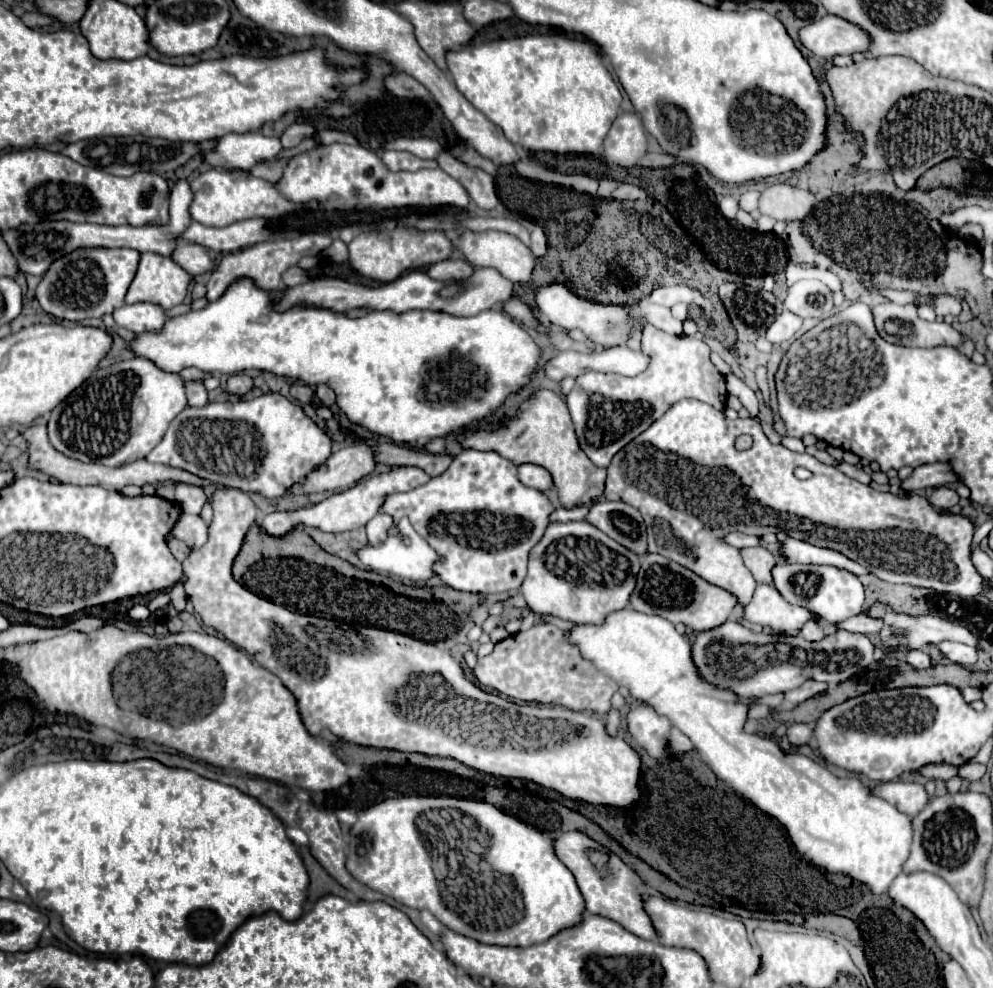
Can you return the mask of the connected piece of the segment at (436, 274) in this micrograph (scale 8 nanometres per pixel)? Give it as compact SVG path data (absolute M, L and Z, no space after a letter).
M445 259L429 267L429 277L437 281L459 281L473 275L473 267L461 259Z

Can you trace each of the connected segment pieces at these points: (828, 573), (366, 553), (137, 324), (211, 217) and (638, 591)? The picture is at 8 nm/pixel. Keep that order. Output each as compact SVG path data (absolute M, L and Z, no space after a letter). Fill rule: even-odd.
M777 563L773 569L773 581L777 591L785 597L785 601L805 607L829 623L839 623L853 615L859 615L865 603L861 581L853 573L837 567Z
M403 517L397 525L395 525L395 533L387 535L385 541L377 543L377 545L363 545L359 549L355 549L355 555L359 557L359 561L369 569L369 571L375 571L379 575L389 575L389 577L399 577L403 581L409 581L409 583L425 583L429 581L435 571L433 571L433 565L437 561L443 561L443 557L411 527L409 519ZM405 539L409 539L409 543L405 543Z
M133 303L123 305L113 311L113 319L119 327L125 327L133 333L157 331L165 323L165 311L153 303Z
M209 169L205 173L199 173L189 185L193 191L189 215L193 221L199 221L209 227L231 225L233 221L255 219L255 217L265 217L265 219L281 217L301 207L301 205L293 205L291 201L285 201L285 197L281 197L281 193L273 189L273 183L265 179L255 179L245 171L229 173L225 169Z
M647 553L641 561L641 571L637 575L637 585L635 591L631 593L629 605L635 611L647 613L647 615L659 615L673 625L683 623L691 627L693 631L709 631L719 625L723 625L727 619L733 617L737 609L737 597L717 585L707 583L693 571L677 565L675 561L669 561L667 557Z

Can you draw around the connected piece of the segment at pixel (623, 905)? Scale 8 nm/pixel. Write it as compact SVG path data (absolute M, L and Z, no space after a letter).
M579 831L561 833L561 837L553 841L553 849L555 849L555 855L563 861L563 865L575 875L575 881L585 901L585 909L589 913L617 921L629 933L641 939L657 941L657 931L653 929L649 915L645 913L641 905L639 877L615 853L611 853L609 849L605 849L603 845L599 845L597 841L589 839L585 833L579 833Z

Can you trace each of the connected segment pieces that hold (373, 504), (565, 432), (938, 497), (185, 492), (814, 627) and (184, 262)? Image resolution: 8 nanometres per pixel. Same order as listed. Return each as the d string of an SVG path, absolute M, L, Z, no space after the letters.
M395 467L387 473L379 473L379 475L373 475L369 479L363 479L355 487L351 487L343 493L331 495L331 497L327 497L325 501L321 501L313 507L305 507L305 509L299 509L299 511L271 513L261 521L261 527L273 537L281 537L281 533L289 533L289 529L301 527L301 525L317 527L317 529L323 529L323 531L329 531L329 533L357 529L361 525L365 525L375 513L379 513L379 509L381 509L387 495L393 495L393 493L399 493L399 491L411 491L419 485L425 485L429 479L431 477L419 467Z
M537 389L519 405L515 417L503 417L501 423L503 425L493 431L487 429L485 421L477 423L475 427L465 427L461 433L457 433L457 441L463 445L463 449L495 451L501 457L509 459L513 465L533 463L545 467L553 477L553 485L563 509L581 505L589 507L603 499L605 469L597 469L581 451L567 405L557 393L549 389Z
M937 487L929 495L929 503L935 509L949 509L949 507L953 507L953 505L959 503L959 495L951 487Z
M179 485L177 487L177 503L181 505L183 513L199 515L201 505L207 501L205 493L197 485Z
M807 621L805 627L799 631L799 635L807 641L821 641L825 637L825 627L821 621Z
M185 239L179 241L171 259L179 263L189 275L201 275L215 267L215 261L211 259L209 251L203 245L193 245L191 241L185 241Z

